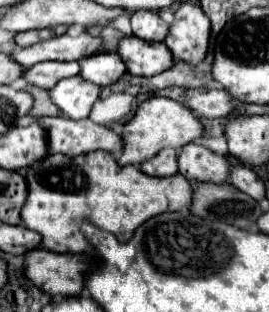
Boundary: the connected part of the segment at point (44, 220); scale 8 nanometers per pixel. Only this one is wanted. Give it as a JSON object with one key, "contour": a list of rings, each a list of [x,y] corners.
{"contour":[[[93,151],[79,157],[69,157],[63,153],[47,155],[45,159],[27,167],[23,177],[27,181],[27,199],[25,205],[21,207],[21,223],[27,229],[37,231],[41,235],[41,247],[55,253],[83,253],[85,249],[89,249],[89,243],[85,241],[79,229],[81,219],[89,219],[91,223],[117,235],[119,239],[129,239],[131,233],[155,213],[179,211],[181,207],[187,207],[187,201],[191,201],[191,183],[183,175],[161,177],[161,179],[149,177],[135,165],[119,167],[113,155],[103,151]]]}

